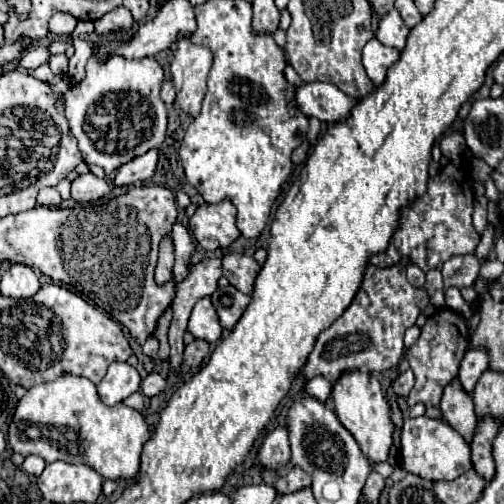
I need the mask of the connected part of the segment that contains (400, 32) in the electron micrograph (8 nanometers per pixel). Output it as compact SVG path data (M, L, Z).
M392 9L390 13L386 13L380 23L378 23L378 31L376 31L376 37L378 41L382 41L384 45L390 45L390 47L396 47L396 49L404 49L406 45L406 39L408 39L408 33L410 33L410 27L404 25L400 13L396 9Z

